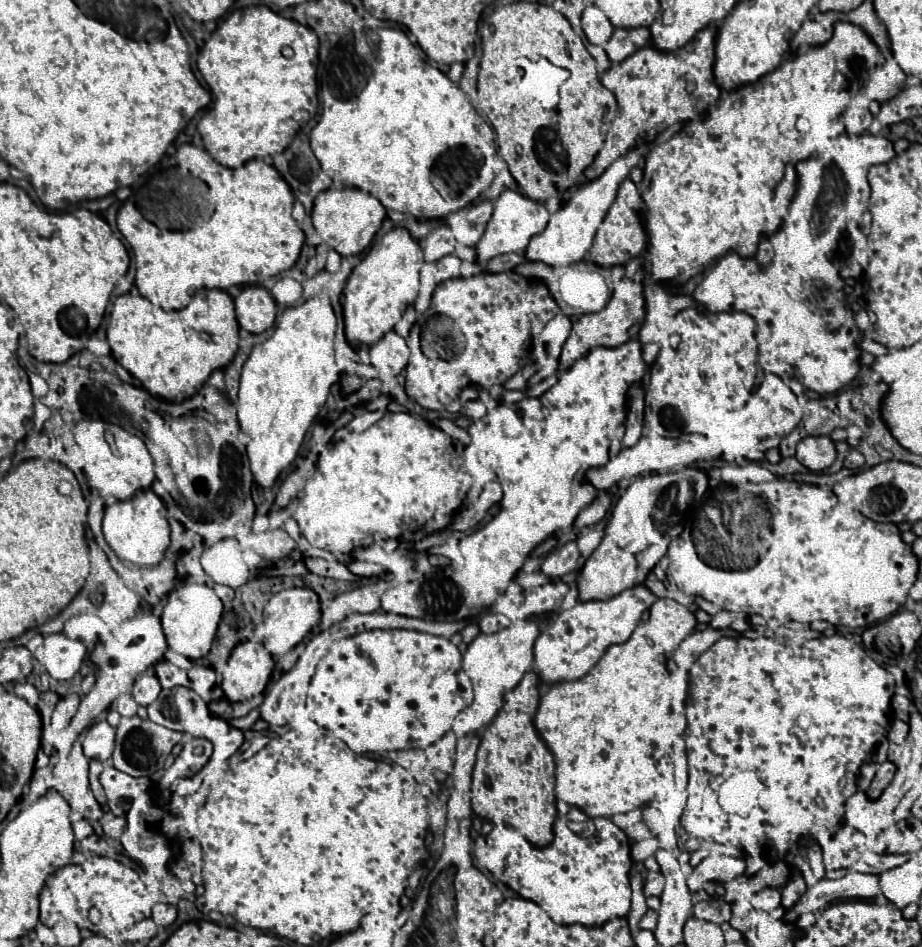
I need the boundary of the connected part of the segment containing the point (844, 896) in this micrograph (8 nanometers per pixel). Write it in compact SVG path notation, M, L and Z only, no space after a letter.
M847 872L843 878L829 880L823 878L819 884L807 888L807 892L785 910L783 922L797 924L799 916L805 912L821 912L829 904L843 900L875 900L879 896L879 878L861 872Z

